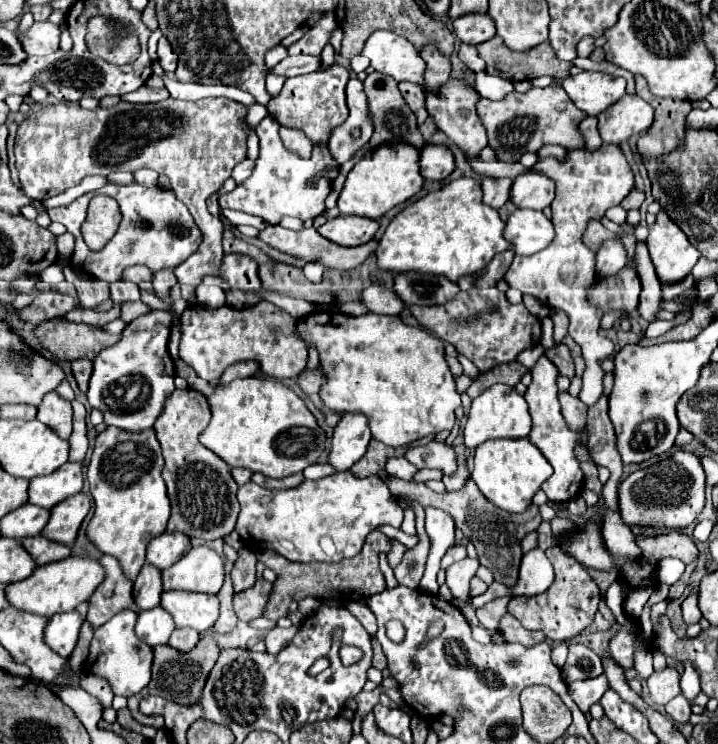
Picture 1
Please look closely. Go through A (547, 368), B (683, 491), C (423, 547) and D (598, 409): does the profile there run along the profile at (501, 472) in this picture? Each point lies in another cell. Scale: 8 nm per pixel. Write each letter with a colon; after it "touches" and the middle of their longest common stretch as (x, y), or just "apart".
A: touches (545, 459)
B: apart
C: apart
D: apart

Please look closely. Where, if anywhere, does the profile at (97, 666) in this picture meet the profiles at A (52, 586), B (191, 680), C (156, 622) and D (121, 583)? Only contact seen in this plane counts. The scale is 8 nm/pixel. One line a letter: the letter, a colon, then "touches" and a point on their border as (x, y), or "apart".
A: apart
B: touches (150, 674)
C: touches (137, 634)
D: touches (114, 615)

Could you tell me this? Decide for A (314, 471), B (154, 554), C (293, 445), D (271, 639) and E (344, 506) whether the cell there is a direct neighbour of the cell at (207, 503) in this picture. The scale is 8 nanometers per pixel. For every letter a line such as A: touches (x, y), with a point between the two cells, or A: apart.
A: apart
B: touches (181, 533)
C: touches (208, 447)
D: apart
E: touches (239, 507)

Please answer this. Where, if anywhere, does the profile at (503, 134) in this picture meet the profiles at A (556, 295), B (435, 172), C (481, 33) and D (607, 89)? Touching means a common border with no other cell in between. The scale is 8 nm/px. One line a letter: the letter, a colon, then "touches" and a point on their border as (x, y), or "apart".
A: touches (576, 149)
B: apart
C: apart
D: touches (572, 102)

